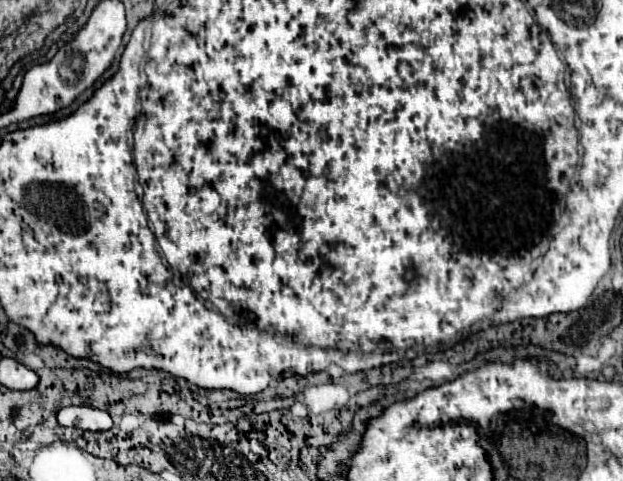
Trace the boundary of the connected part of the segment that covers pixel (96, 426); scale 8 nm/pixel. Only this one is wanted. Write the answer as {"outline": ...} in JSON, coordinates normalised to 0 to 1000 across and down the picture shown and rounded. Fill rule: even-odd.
{"outline":[[[108,844],[91,857],[91,877],[98,886],[117,886],[143,898],[169,898],[178,890],[178,865],[165,852],[146,844]]]}

